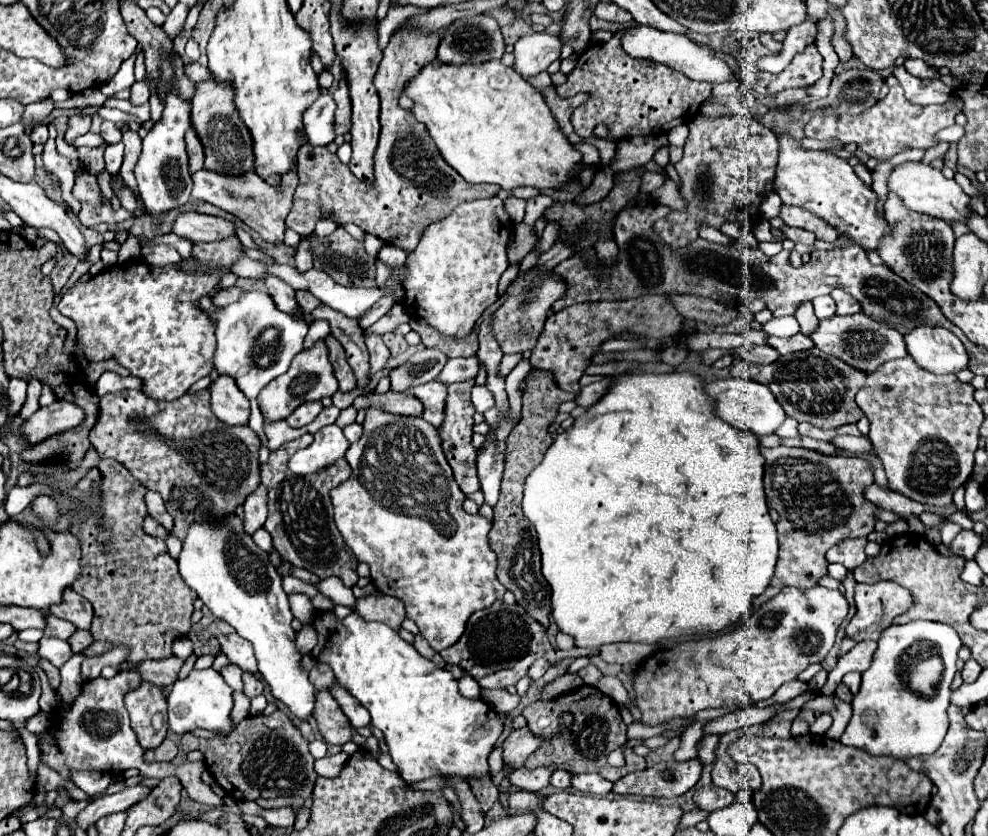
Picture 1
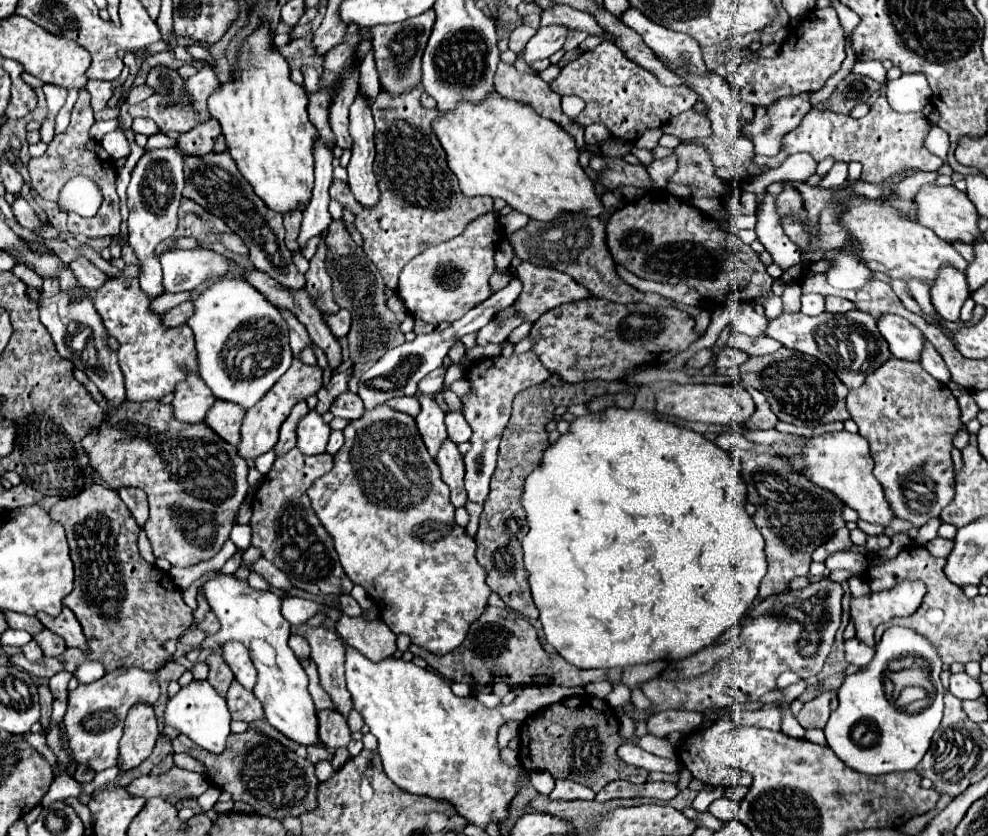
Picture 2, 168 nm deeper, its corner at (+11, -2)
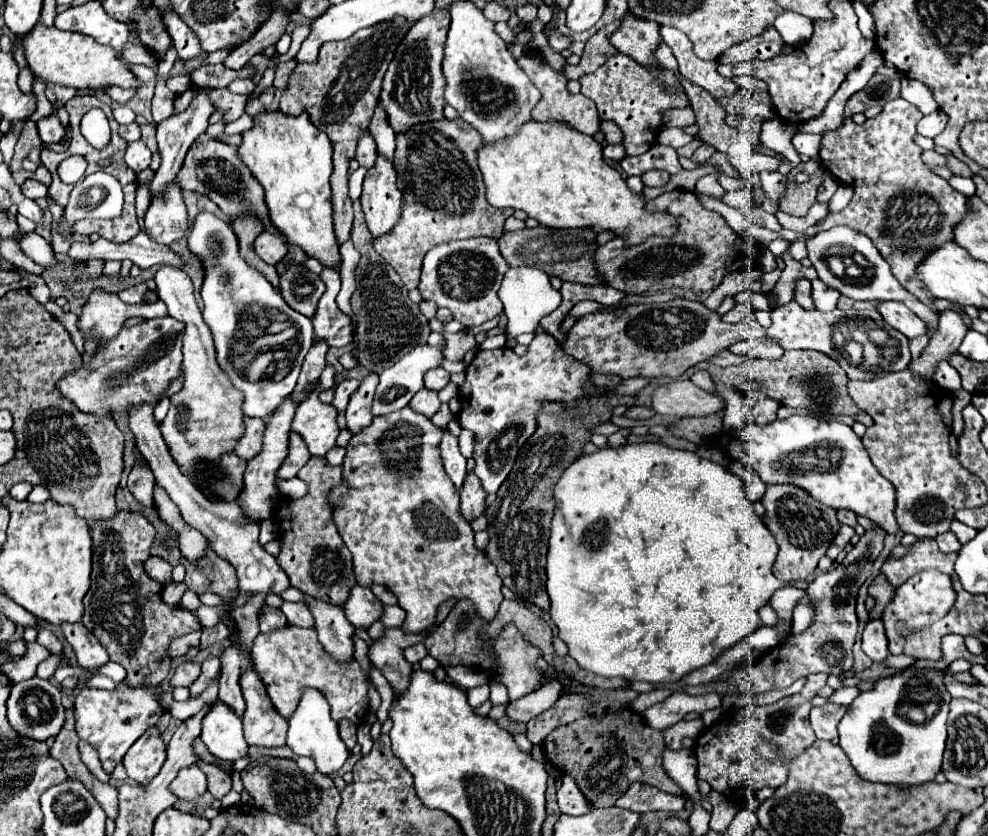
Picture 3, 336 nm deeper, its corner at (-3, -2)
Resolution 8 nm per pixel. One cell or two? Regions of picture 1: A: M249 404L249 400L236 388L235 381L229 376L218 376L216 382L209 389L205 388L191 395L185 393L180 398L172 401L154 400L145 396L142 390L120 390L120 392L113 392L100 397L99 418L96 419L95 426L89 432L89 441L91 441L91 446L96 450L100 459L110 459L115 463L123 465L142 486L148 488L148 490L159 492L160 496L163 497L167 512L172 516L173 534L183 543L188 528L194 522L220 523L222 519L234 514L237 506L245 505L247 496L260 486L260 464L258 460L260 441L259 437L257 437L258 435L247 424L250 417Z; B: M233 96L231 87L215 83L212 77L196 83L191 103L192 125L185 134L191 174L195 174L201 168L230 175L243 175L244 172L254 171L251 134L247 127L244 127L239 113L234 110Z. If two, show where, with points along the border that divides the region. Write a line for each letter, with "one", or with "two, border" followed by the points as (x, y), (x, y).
A: two, border (209, 388), (210, 410), (214, 415), (230, 425), (247, 425)
B: two, border (192, 125), (202, 144), (204, 167)

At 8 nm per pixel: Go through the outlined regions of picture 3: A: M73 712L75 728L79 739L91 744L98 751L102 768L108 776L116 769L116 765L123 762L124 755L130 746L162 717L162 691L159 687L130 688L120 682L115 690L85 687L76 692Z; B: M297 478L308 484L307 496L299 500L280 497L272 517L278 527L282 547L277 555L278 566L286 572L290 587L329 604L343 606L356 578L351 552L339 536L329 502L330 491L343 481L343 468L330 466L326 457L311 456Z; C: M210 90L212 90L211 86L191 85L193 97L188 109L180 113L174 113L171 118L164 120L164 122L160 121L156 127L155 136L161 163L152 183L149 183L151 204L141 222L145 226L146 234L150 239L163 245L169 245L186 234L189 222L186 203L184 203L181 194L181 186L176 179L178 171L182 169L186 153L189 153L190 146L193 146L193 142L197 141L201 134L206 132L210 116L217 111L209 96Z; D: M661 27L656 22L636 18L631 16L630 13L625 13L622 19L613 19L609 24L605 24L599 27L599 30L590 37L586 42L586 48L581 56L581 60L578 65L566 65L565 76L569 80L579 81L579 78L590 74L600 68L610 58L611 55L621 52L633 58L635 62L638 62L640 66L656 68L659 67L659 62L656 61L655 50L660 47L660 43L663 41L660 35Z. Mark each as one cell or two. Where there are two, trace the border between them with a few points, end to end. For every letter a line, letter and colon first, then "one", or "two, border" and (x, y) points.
A: one
B: one
C: two, border (176, 180), (163, 190), (151, 199)
D: two, border (621, 19), (619, 26), (609, 38), (610, 43), (618, 51)

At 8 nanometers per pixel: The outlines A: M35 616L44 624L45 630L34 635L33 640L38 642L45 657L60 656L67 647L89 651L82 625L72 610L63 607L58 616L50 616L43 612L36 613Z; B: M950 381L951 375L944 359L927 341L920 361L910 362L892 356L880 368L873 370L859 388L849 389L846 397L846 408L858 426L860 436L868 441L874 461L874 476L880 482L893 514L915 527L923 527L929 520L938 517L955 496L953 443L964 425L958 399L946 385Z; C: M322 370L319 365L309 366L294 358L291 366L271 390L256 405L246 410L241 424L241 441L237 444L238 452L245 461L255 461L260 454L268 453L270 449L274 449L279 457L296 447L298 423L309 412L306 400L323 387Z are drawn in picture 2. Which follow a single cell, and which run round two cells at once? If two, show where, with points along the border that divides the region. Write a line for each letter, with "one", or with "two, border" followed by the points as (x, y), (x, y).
A: two, border (45, 629), (55, 632), (67, 646)
B: two, border (919, 361), (930, 374), (945, 384)
C: two, border (305, 401), (299, 401), (280, 424), (274, 448)

